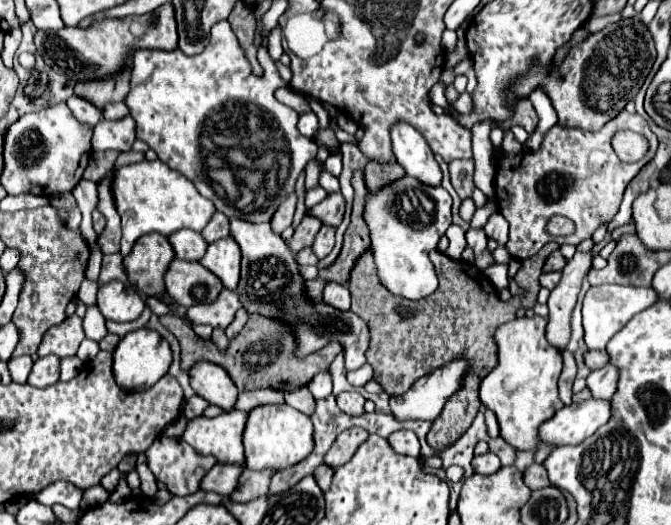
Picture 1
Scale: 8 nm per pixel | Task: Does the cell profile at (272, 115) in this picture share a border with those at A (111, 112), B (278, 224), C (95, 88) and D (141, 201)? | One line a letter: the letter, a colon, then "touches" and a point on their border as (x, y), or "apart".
A: touches (127, 106)
B: touches (280, 204)
C: touches (129, 84)
D: touches (191, 182)

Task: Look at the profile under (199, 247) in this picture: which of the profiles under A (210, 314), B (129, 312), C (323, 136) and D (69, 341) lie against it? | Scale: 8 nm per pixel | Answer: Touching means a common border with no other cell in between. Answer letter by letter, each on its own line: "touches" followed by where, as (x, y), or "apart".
A: apart
B: apart
C: apart
D: apart

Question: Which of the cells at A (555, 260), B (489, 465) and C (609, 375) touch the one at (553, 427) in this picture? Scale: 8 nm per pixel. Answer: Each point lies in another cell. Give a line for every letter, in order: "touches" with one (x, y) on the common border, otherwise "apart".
A: apart
B: apart
C: touches (600, 398)

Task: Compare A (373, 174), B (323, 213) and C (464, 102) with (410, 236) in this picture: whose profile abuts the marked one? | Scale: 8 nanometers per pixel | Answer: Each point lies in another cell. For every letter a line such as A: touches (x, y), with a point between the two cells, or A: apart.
A: touches (388, 184)
B: apart
C: apart

